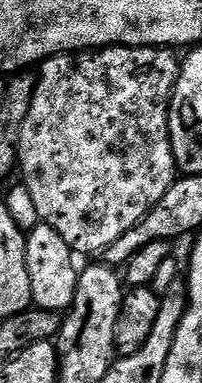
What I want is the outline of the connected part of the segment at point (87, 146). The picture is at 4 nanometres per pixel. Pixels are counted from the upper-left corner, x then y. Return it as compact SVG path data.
M114 45L108 49L95 49L79 53L60 53L58 57L48 57L39 66L37 86L31 99L31 111L27 111L27 123L23 123L23 135L19 139L19 177L23 186L31 193L32 202L38 211L38 219L42 225L55 227L59 235L63 235L66 243L73 248L74 254L104 254L115 239L127 235L131 227L135 227L150 211L171 191L179 176L177 160L171 147L169 134L169 105L173 102L173 92L181 74L181 61L174 50L169 47L126 47Z

